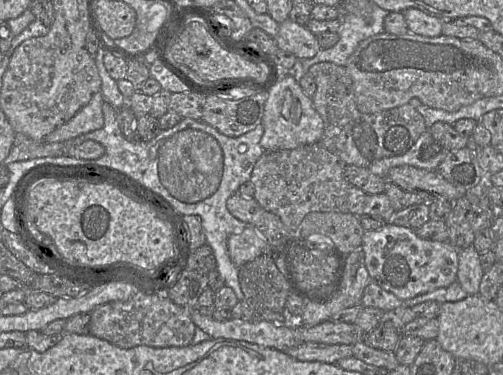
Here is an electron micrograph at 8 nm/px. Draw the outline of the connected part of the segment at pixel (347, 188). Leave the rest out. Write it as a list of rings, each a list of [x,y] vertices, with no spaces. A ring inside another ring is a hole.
[[[319,143],[290,150],[264,151],[255,163],[250,177],[255,188],[254,198],[264,210],[277,215],[292,234],[297,232],[302,220],[310,212],[340,212],[360,216],[368,195],[346,180],[345,166],[338,156]]]

